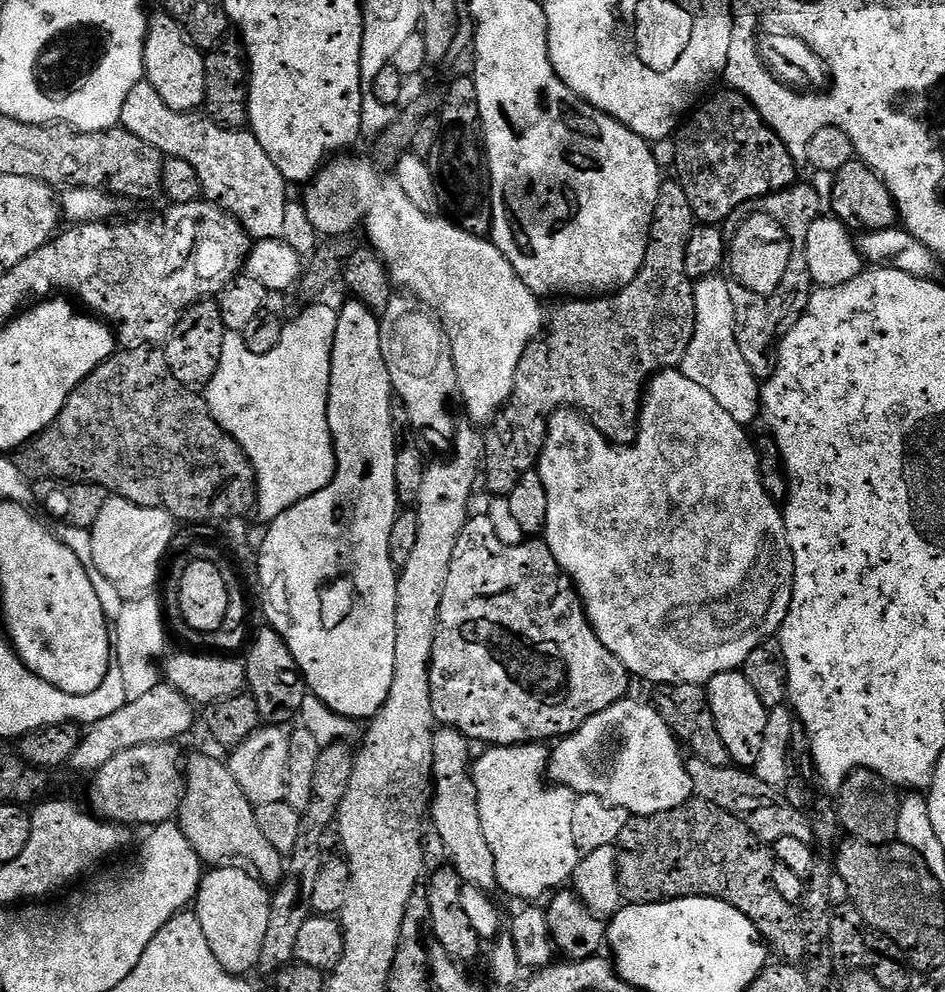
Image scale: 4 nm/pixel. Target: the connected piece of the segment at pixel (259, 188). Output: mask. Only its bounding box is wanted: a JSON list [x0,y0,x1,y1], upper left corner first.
[119,82,290,241]

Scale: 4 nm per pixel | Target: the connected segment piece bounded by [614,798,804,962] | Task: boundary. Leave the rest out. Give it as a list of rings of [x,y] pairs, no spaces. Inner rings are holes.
[[[695,798],[688,800],[682,806],[678,806],[674,810],[666,810],[659,812],[653,816],[632,816],[626,822],[622,834],[618,834],[616,843],[616,869],[618,870],[618,886],[620,887],[621,897],[628,904],[662,904],[665,899],[680,900],[683,896],[705,896],[706,898],[714,898],[726,902],[730,906],[734,906],[742,914],[746,914],[746,918],[752,920],[753,926],[760,931],[760,939],[773,953],[776,952],[781,961],[784,962],[800,962],[804,956],[804,932],[800,929],[800,920],[796,917],[797,909],[790,902],[783,900],[782,895],[772,884],[772,872],[775,870],[776,861],[774,852],[764,841],[759,840],[752,831],[745,826],[734,814],[730,814],[726,810],[722,810],[722,806],[714,806],[714,802],[706,802],[705,800],[697,800]]]

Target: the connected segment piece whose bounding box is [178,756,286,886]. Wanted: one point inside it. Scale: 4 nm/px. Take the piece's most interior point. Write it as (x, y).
(220, 822)

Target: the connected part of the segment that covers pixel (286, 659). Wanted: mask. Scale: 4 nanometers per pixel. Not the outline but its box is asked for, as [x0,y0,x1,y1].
[246,626,306,726]

